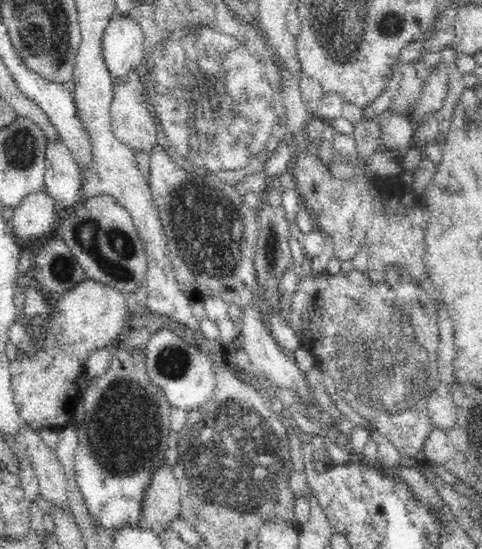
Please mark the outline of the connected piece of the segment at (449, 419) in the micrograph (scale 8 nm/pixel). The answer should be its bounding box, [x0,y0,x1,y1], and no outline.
[427,381,459,430]

